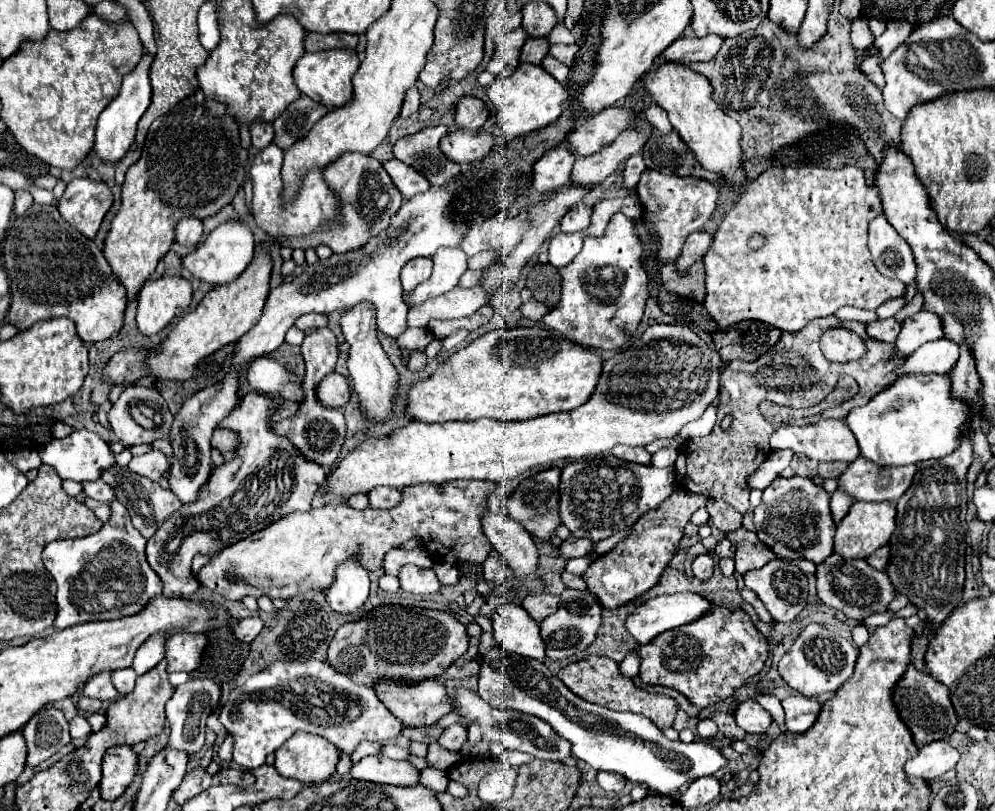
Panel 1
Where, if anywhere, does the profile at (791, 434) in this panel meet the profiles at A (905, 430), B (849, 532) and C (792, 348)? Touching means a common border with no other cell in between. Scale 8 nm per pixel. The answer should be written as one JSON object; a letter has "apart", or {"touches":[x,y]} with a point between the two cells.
{"A":{"touches":[854,436]},"B":"apart","C":{"touches":[769,442]}}

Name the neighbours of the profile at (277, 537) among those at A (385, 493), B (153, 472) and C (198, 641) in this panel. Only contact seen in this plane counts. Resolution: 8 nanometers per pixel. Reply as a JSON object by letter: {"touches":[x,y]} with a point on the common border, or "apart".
{"A":{"touches":[390,507]},"B":"apart","C":"apart"}

